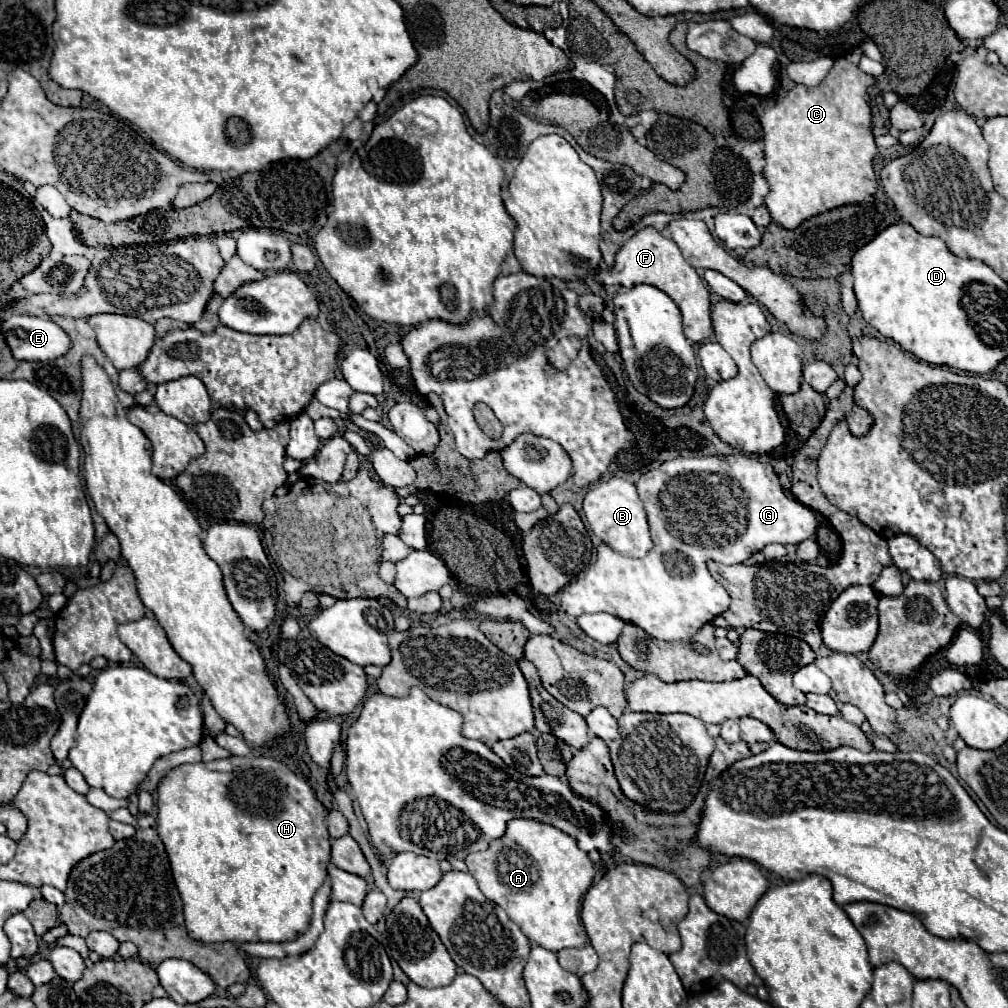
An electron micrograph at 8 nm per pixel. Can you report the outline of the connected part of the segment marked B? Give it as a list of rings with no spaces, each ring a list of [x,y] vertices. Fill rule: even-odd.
[[[611,477],[609,481],[597,483],[583,497],[583,511],[585,511],[587,523],[593,529],[593,533],[603,543],[607,543],[611,549],[619,551],[621,555],[643,557],[653,547],[651,537],[649,537],[649,525],[647,525],[645,509],[643,509],[643,503],[641,503],[633,483],[629,483],[621,477]]]

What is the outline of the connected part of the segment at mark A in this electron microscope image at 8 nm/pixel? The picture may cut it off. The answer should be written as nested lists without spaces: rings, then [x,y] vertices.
[[[511,819],[503,837],[491,841],[487,851],[465,857],[479,889],[521,927],[533,945],[549,951],[585,947],[587,933],[579,919],[581,899],[593,883],[593,863],[575,843],[575,837],[537,819]]]

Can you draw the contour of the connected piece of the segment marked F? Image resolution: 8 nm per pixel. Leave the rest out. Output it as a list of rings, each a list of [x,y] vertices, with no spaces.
[[[645,227],[645,229],[637,231],[631,239],[627,239],[625,245],[617,253],[615,269],[609,269],[607,273],[599,271],[595,275],[595,279],[603,285],[619,283],[627,289],[635,287],[635,285],[641,285],[641,283],[653,285],[653,287],[661,289],[663,293],[667,293],[675,301],[675,305],[681,309],[683,331],[685,331],[687,339],[691,339],[695,343],[701,343],[701,341],[705,341],[713,335],[709,289],[705,287],[701,277],[695,273],[695,269],[683,259],[679,247],[671,239],[663,237],[653,227]]]

